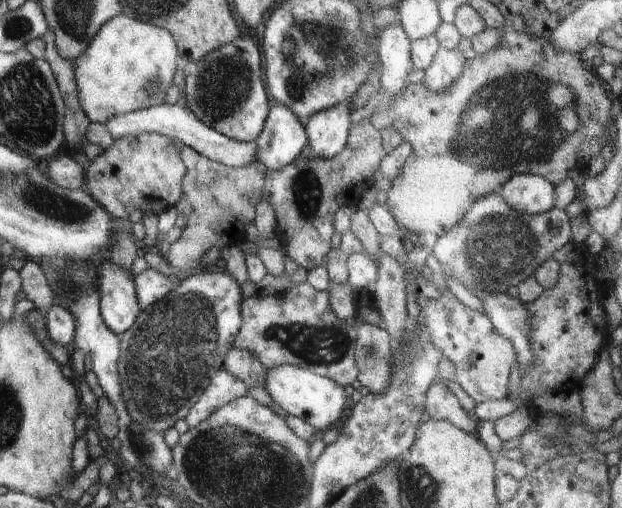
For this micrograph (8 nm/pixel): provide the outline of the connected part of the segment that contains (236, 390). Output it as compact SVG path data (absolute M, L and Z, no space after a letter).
M220 369L212 376L209 387L188 413L186 421L189 429L198 428L213 412L246 395L248 389L240 378L235 379L227 370Z

